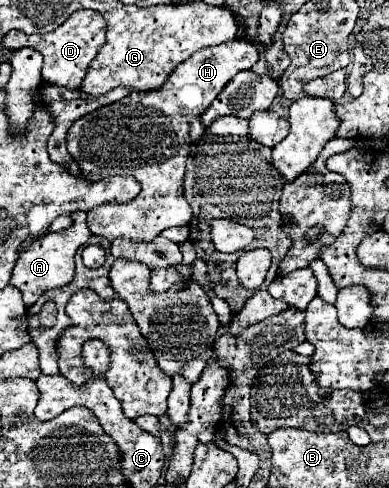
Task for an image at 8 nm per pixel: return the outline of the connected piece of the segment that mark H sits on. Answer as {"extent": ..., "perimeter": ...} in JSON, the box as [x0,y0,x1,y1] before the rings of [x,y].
{"extent":[67,39,259,241],"perimeter":[[[243,39],[225,41],[215,47],[205,47],[203,51],[193,53],[173,75],[169,77],[169,83],[161,91],[147,91],[147,93],[129,93],[121,101],[101,107],[93,111],[93,115],[85,115],[85,119],[77,119],[67,135],[67,149],[73,155],[73,159],[81,167],[81,175],[85,175],[87,181],[99,181],[103,175],[131,175],[141,183],[141,193],[137,199],[121,204],[103,204],[89,211],[89,229],[93,235],[107,237],[109,241],[117,237],[125,237],[131,241],[153,241],[157,235],[175,225],[189,225],[193,211],[189,203],[185,203],[185,197],[181,195],[181,181],[185,173],[185,155],[189,155],[191,137],[189,137],[189,119],[193,115],[201,115],[211,101],[221,93],[221,89],[243,69],[251,69],[259,61],[259,49],[253,43],[247,43]]]}

